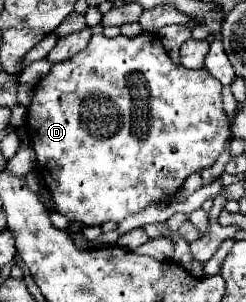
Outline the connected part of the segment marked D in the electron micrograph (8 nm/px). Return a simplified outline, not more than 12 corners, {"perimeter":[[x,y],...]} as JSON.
{"perimeter":[[93,35],[27,109],[69,221],[169,201],[229,143],[221,85]]}

